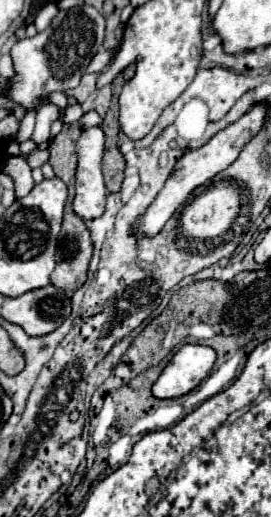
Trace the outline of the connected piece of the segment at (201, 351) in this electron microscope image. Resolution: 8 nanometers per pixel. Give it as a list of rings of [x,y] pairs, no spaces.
[[[200,344],[182,346],[172,356],[160,378],[154,382],[152,394],[156,398],[178,398],[182,394],[188,394],[212,370],[214,362],[216,352],[210,346]]]

